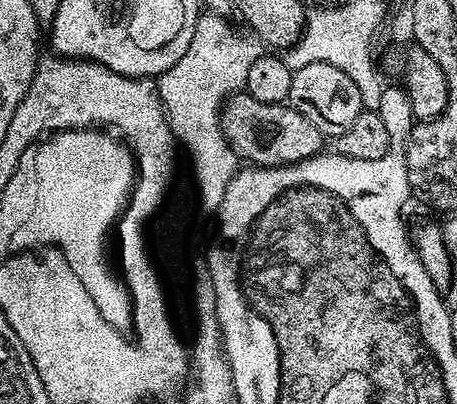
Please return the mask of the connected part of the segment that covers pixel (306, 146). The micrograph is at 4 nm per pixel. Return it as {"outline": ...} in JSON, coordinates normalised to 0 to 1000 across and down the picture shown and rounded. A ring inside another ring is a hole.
{"outline":[[[534,223],[514,228],[497,245],[486,270],[486,319],[512,384],[547,411],[615,416],[672,396],[707,374],[705,324],[683,312],[683,302],[674,302],[665,282],[635,265],[632,255],[560,252],[560,243],[551,243]]]}

